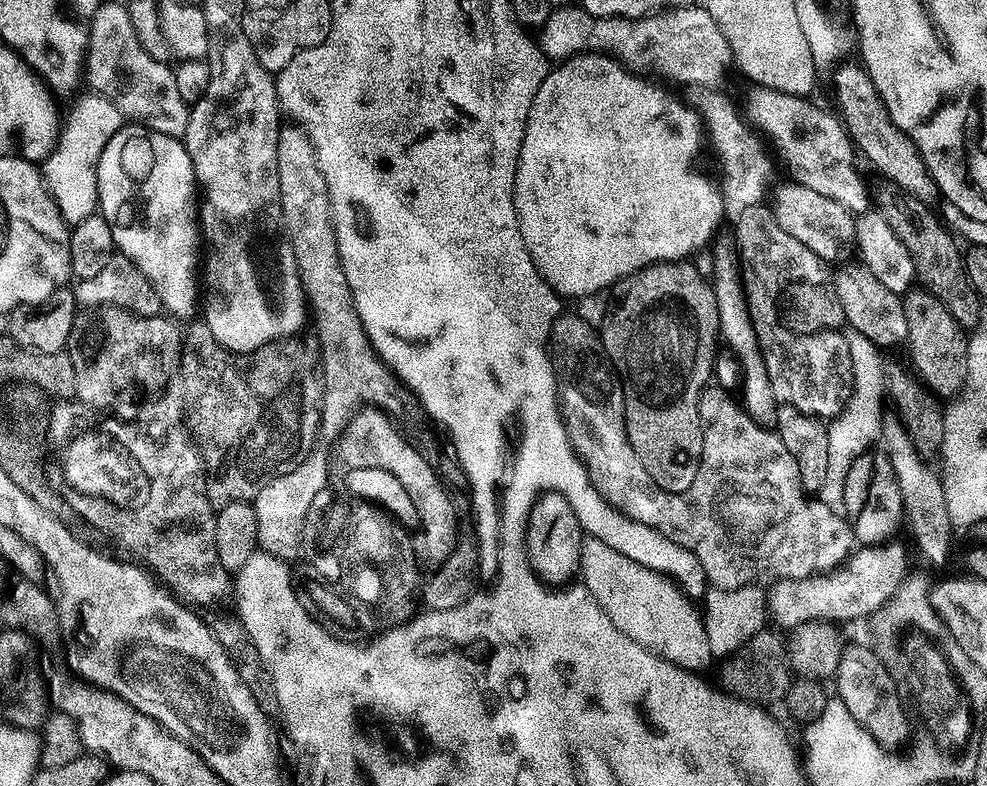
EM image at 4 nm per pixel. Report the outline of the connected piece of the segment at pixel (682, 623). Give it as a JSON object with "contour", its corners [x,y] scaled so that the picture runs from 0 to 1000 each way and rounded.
{"contour":[[[592,682],[588,690],[588,726],[586,729],[591,747],[596,754],[608,767],[618,781],[618,791],[630,802],[642,817],[646,817],[655,827],[662,830],[664,835],[669,835],[673,840],[678,840],[687,850],[695,850],[698,855],[708,856],[709,850],[713,850],[723,840],[719,827],[719,817],[715,812],[713,790],[710,780],[700,774],[698,760],[689,752],[682,739],[672,734],[668,728],[660,728],[655,720],[634,710],[632,705],[626,705],[624,700],[618,700],[614,690],[606,690],[606,684]]]}

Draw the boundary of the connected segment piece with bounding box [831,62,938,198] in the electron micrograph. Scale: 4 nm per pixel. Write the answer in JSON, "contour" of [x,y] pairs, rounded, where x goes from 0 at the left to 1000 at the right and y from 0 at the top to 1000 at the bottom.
{"contour":[[[855,79],[842,93],[842,97],[843,107],[847,111],[847,125],[851,130],[849,146],[864,184],[870,190],[873,198],[875,192],[876,201],[893,214],[900,223],[903,233],[919,242],[925,251],[941,252],[940,249],[944,248],[947,251],[950,240],[940,220],[940,214],[936,210],[936,200],[928,192],[913,168],[912,162],[904,154],[900,136],[894,130],[890,115],[874,85],[865,79],[864,81]]]}

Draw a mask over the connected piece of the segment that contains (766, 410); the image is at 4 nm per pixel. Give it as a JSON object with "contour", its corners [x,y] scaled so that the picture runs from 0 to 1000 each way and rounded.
{"contour":[[[741,304],[734,305],[729,312],[726,309],[725,327],[721,331],[721,351],[719,346],[719,360],[725,383],[727,384],[727,405],[729,406],[729,425],[733,436],[738,436],[741,452],[748,455],[748,462],[752,475],[752,495],[754,494],[754,509],[752,508],[753,518],[759,529],[768,539],[775,542],[781,541],[785,536],[788,523],[788,515],[784,506],[784,496],[780,491],[780,481],[776,471],[776,461],[774,459],[774,450],[770,447],[770,436],[766,429],[766,416],[762,412],[762,402],[758,398],[758,375],[754,373],[754,354],[752,350],[752,337],[750,333],[750,323],[747,312]]]}

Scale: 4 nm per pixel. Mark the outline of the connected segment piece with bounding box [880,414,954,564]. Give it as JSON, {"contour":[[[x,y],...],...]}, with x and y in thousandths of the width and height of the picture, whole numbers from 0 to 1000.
{"contour":[[[900,527],[892,537],[892,560],[900,587],[906,593],[910,608],[910,623],[914,623],[916,635],[916,659],[928,681],[928,692],[932,702],[944,718],[952,718],[965,702],[967,673],[963,664],[960,640],[956,632],[956,613],[951,599],[948,601],[936,590],[933,571],[922,557],[911,528]]]}

